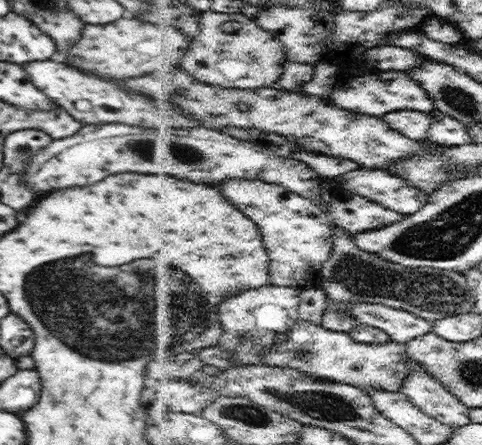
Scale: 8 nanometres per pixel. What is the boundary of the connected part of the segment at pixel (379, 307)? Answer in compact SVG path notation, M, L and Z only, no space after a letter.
M354 304L347 311L353 314L358 323L377 326L391 334L391 340L410 344L419 336L435 330L435 323L419 317L413 310L393 308L386 304Z

